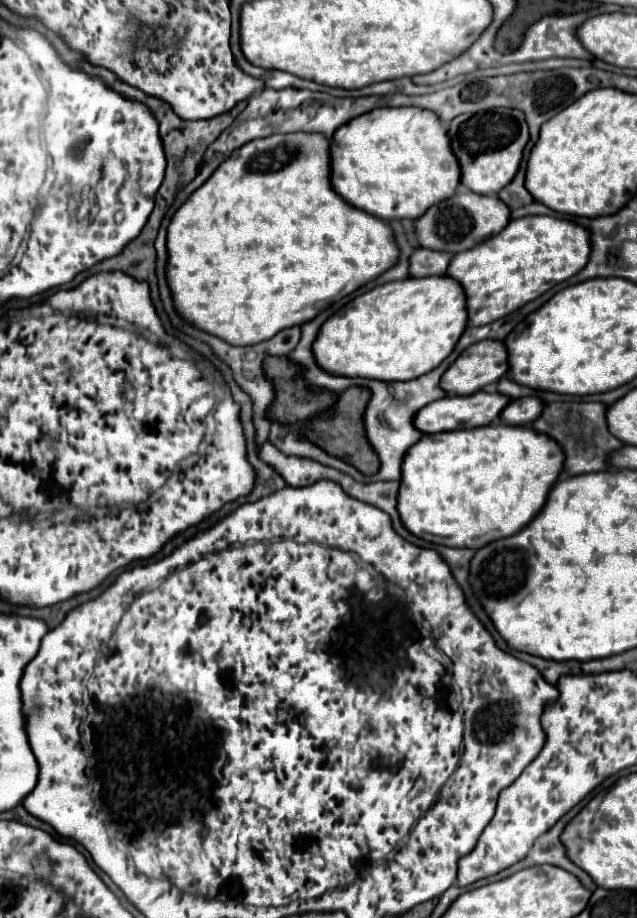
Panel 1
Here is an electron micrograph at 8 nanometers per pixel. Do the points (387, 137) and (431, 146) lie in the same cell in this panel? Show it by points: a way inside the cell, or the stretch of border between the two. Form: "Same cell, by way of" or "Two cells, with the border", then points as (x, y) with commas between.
Same cell, by way of (403, 135), (420, 136)

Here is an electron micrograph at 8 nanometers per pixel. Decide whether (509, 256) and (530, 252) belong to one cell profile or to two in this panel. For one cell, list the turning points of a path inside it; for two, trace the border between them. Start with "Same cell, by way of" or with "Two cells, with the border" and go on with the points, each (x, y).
Same cell, by way of (519, 247)

